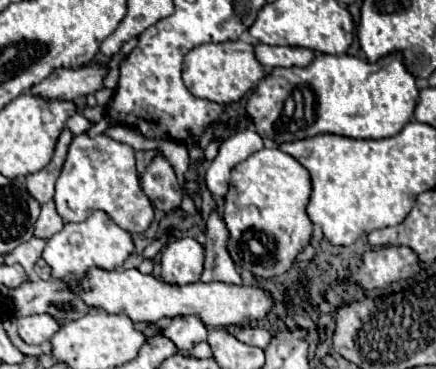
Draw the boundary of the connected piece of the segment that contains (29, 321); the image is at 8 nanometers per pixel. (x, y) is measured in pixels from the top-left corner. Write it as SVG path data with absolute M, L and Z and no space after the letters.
M31 315L17 321L19 337L29 345L43 345L59 329L57 321L51 315Z

